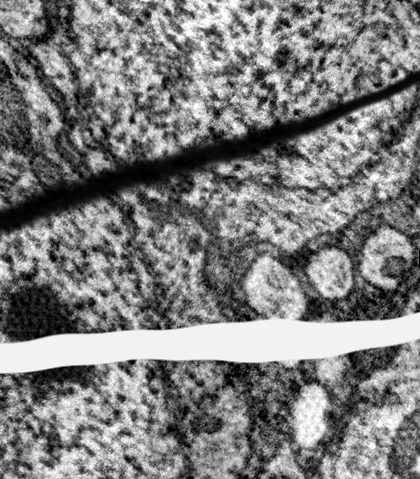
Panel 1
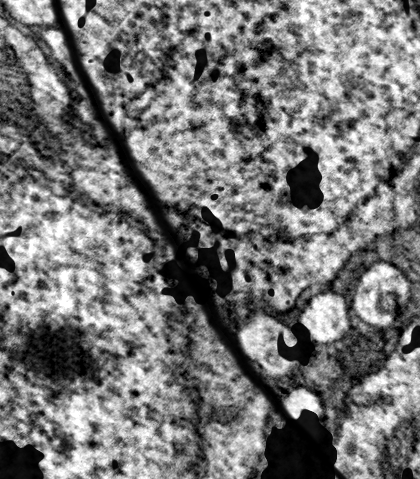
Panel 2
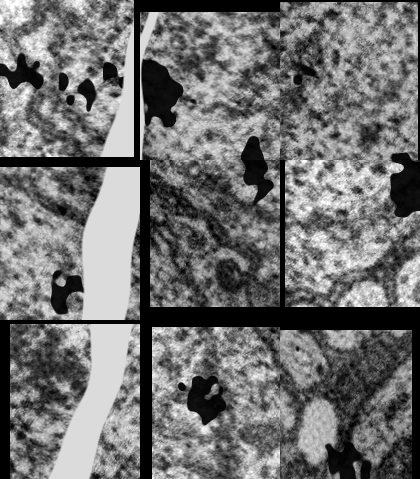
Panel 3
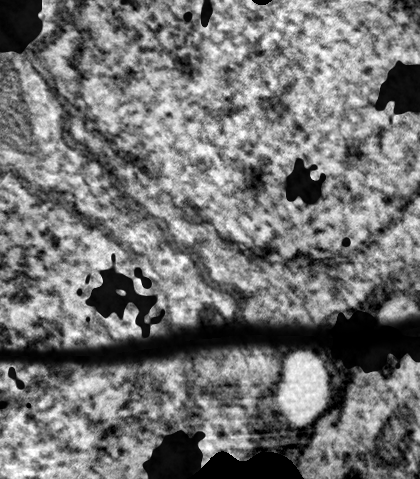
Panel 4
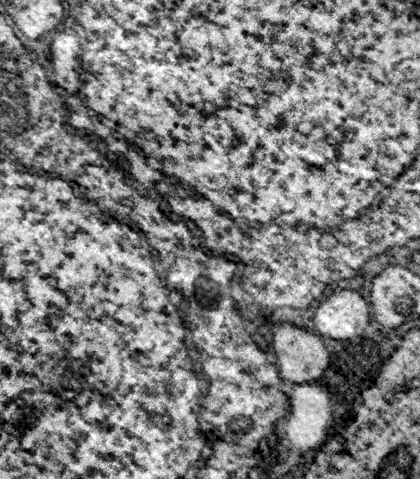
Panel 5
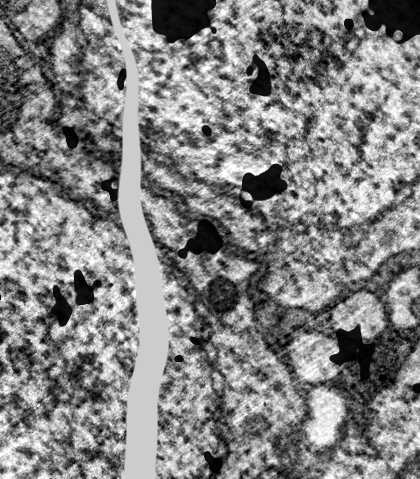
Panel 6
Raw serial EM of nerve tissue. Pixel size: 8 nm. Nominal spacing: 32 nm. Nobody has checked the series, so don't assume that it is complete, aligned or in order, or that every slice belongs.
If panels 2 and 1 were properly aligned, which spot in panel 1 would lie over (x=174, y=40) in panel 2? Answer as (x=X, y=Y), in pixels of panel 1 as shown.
(x=190, y=37)

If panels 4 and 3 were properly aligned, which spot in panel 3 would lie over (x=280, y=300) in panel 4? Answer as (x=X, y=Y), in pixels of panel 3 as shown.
(x=293, y=259)

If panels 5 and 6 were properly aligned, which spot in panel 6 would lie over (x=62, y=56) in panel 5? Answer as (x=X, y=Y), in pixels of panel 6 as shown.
(x=59, y=56)

